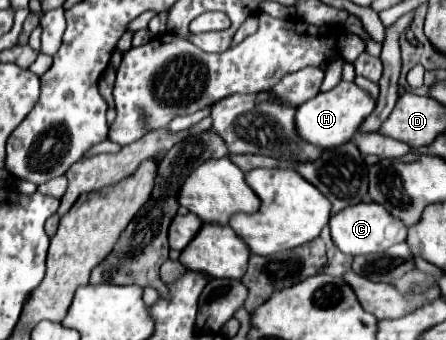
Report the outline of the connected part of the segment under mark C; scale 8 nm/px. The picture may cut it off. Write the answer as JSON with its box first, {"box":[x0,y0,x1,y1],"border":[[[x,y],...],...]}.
{"box":[331,202,407,256],"border":[[[361,202],[355,206],[349,206],[347,210],[333,214],[331,222],[331,238],[335,242],[335,246],[349,256],[359,256],[359,254],[377,254],[383,252],[387,248],[391,248],[393,244],[405,242],[407,238],[407,228],[393,218],[391,214],[387,214],[387,210],[375,202]]]}

